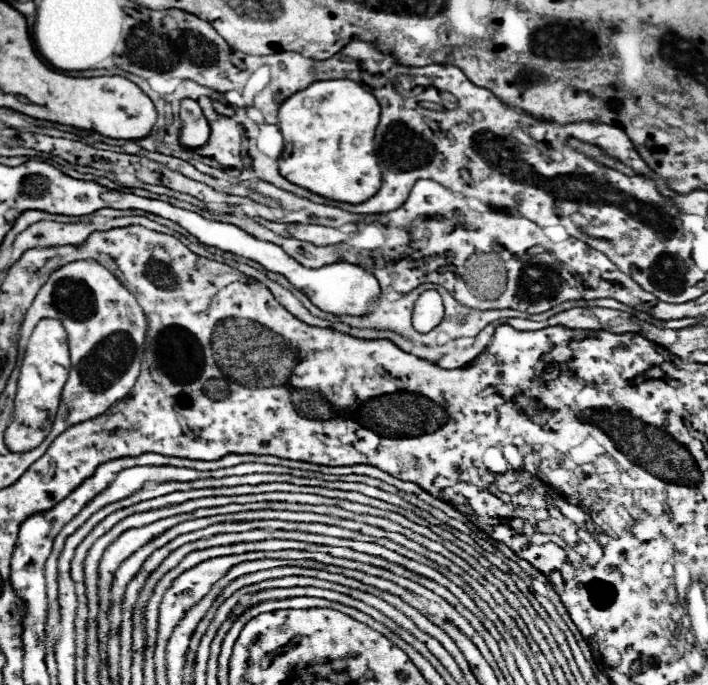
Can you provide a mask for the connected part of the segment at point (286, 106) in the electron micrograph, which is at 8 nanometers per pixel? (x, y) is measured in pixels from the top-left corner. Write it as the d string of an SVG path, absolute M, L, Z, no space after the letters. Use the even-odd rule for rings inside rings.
M354 80L314 82L292 94L278 110L278 126L284 142L292 142L292 154L278 160L280 174L328 200L360 204L372 198L380 184L380 166L374 154L374 130L380 106L372 92Z

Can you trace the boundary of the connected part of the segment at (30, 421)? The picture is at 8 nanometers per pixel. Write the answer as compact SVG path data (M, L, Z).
M54 318L40 320L32 332L32 338L28 340L26 356L20 368L16 396L18 396L18 404L23 405L21 405L21 411L17 411L17 415L14 416L14 422L4 432L6 446L12 452L28 452L30 448L36 448L48 436L50 424L54 422L55 411L59 408L62 390L69 372L69 345L66 342L66 330L62 322Z

